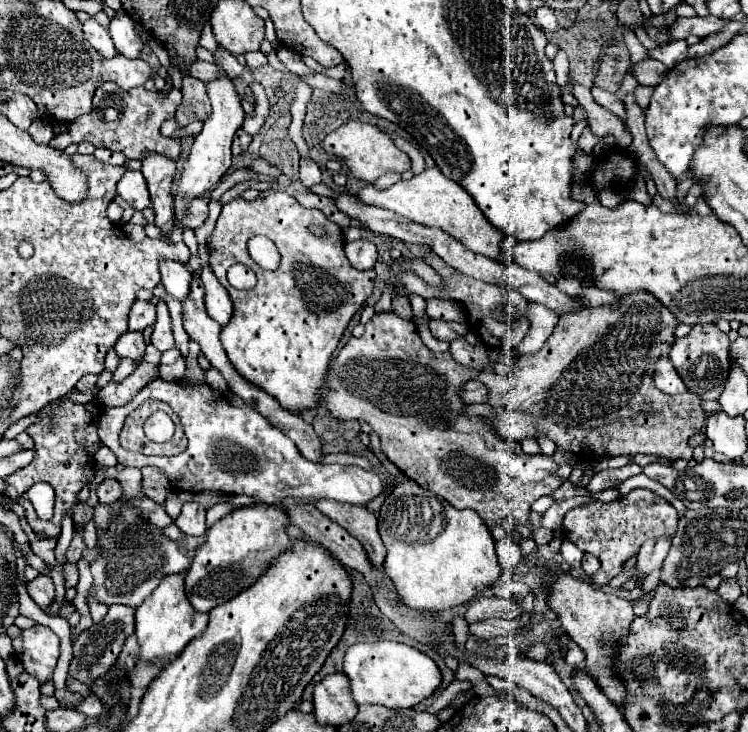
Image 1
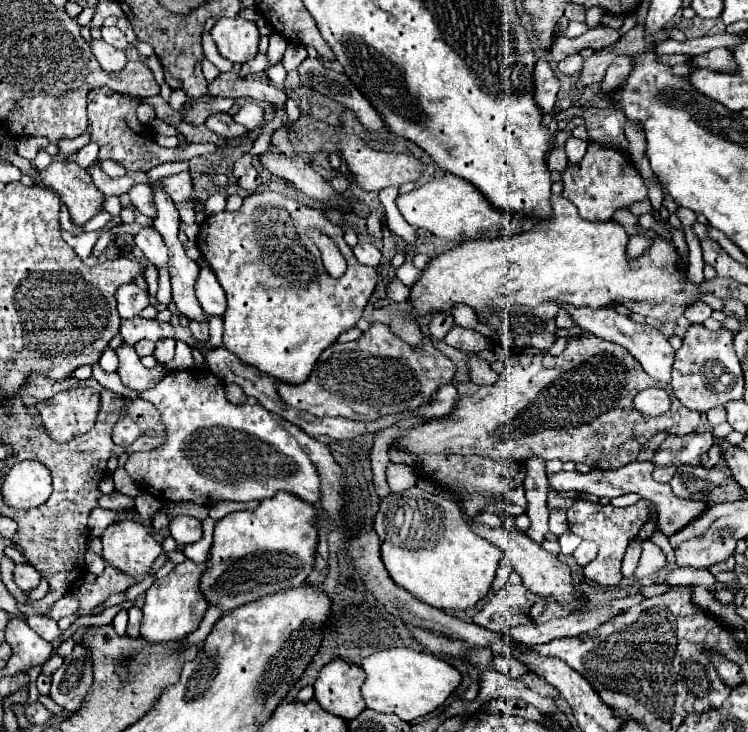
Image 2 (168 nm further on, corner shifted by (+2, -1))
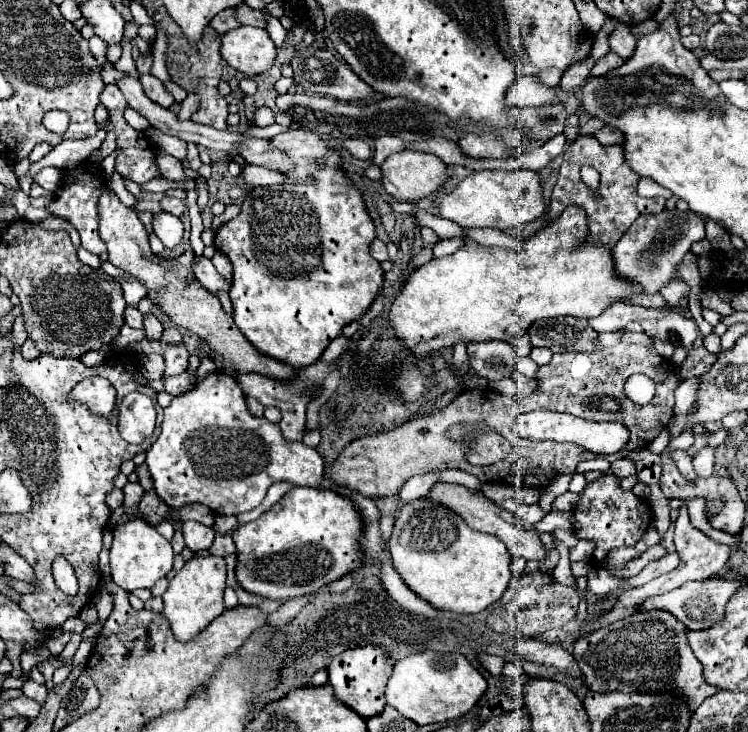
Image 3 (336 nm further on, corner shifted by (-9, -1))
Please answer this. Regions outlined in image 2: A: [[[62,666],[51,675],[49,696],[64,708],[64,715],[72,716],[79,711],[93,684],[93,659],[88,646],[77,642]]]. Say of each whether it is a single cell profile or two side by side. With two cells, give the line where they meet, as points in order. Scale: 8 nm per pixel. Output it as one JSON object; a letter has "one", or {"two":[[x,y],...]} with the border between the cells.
{"A":"one"}

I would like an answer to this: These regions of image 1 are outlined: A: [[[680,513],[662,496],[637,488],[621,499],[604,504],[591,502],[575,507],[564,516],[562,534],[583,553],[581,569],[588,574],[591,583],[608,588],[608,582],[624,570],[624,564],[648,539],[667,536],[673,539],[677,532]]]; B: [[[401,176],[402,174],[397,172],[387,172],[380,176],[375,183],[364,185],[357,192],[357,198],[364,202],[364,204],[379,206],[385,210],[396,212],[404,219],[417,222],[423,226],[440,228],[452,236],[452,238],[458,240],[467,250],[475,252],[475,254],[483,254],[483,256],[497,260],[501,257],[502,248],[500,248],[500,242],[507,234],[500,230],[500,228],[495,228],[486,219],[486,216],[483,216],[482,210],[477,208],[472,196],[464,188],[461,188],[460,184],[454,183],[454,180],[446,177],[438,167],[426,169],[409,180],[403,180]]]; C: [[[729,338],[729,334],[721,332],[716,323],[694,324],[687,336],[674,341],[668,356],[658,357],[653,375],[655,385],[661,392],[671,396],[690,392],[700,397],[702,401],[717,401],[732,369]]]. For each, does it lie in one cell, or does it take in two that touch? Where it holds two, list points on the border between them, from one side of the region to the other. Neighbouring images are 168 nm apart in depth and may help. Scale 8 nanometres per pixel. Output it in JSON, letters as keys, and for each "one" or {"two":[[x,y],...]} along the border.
{"A":{"two":[[583,553],[593,553],[599,559],[600,566],[589,576]]},"B":{"two":[[402,179],[383,189],[379,189],[372,184]]},"C":{"two":[[668,355],[677,373],[687,391]]}}

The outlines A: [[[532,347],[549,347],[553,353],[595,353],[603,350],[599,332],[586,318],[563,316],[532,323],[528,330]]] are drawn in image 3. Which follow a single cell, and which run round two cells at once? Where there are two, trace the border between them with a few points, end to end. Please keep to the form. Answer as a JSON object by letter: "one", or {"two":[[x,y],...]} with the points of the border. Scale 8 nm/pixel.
{"A":"one"}

